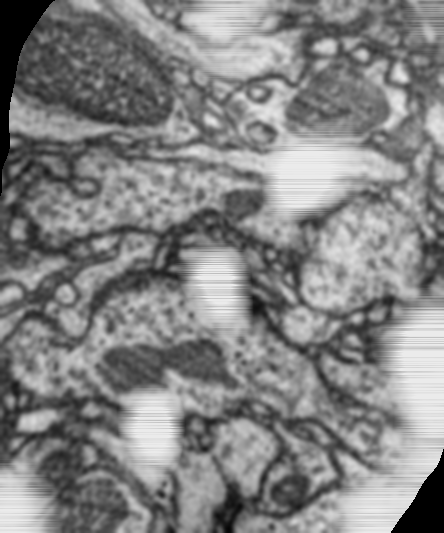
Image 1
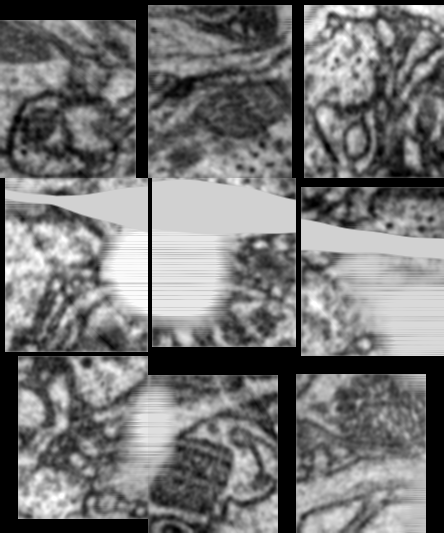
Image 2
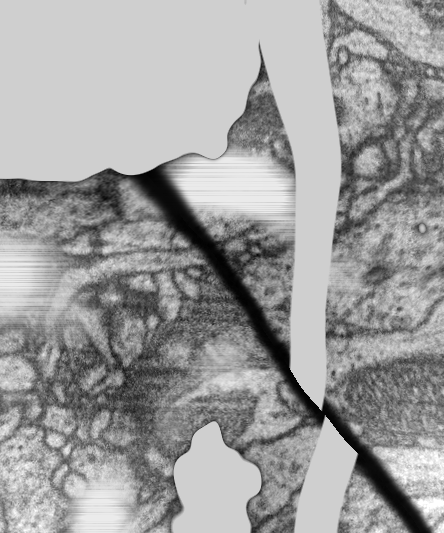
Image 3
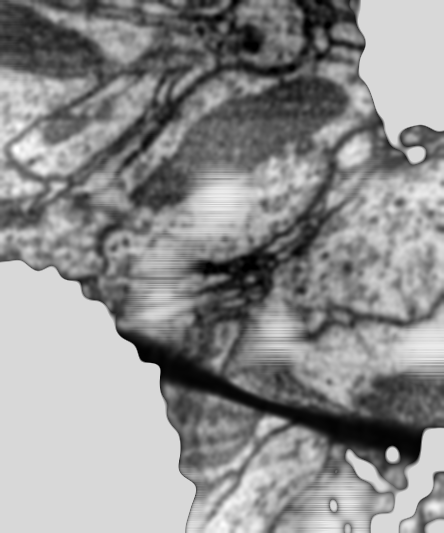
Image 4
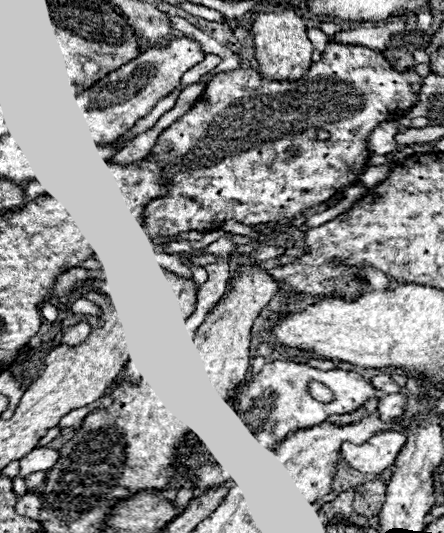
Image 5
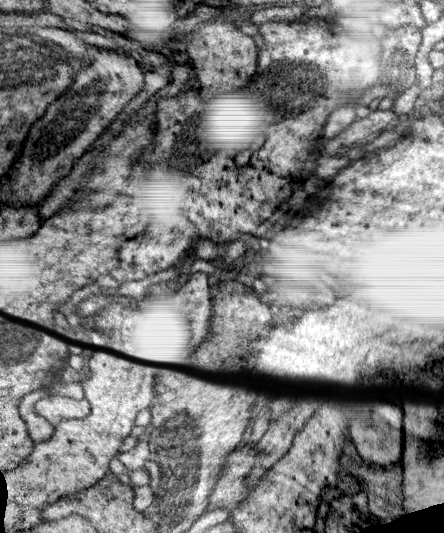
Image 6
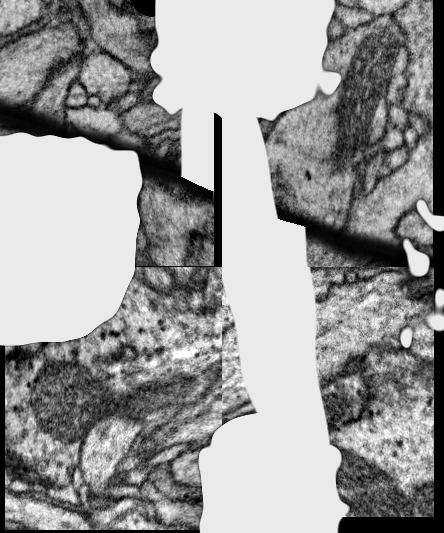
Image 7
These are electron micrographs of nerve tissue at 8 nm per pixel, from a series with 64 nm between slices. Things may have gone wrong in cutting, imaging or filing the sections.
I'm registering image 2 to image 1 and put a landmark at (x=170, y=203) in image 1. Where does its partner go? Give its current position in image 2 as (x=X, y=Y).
(x=324, y=307)

